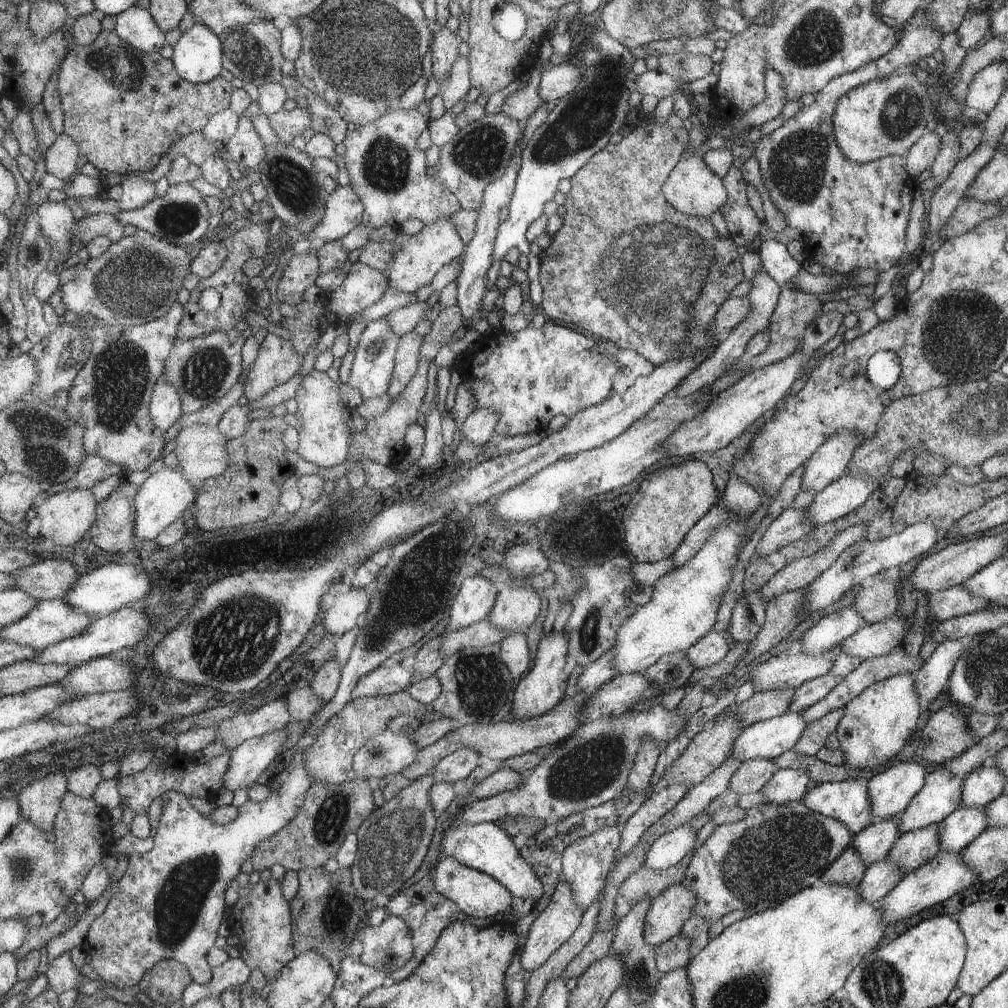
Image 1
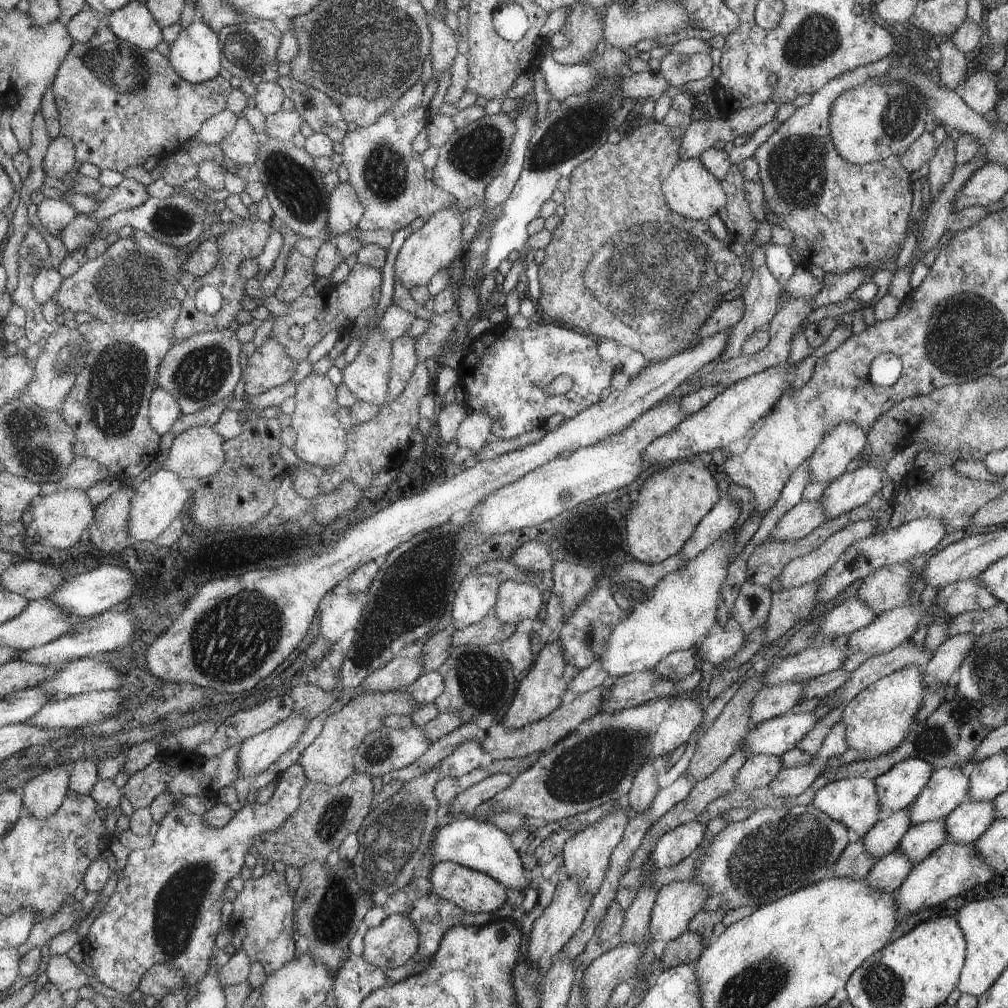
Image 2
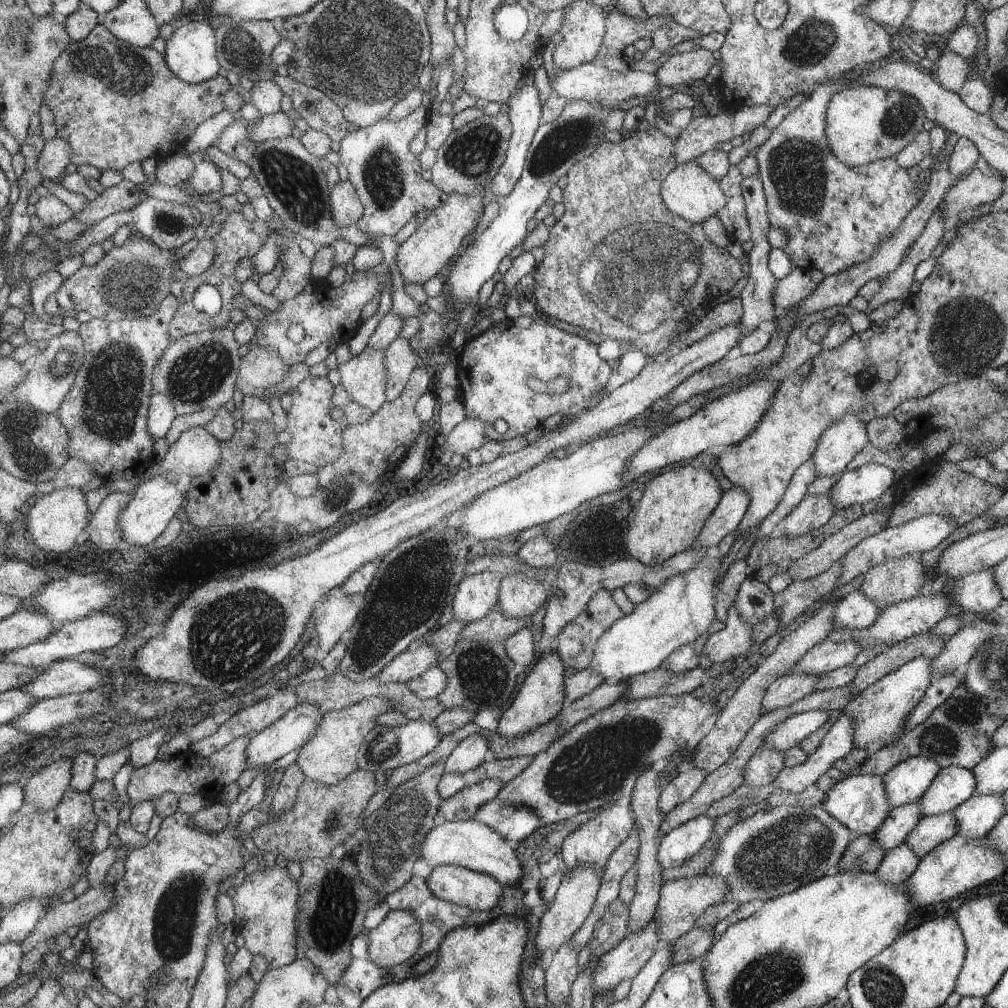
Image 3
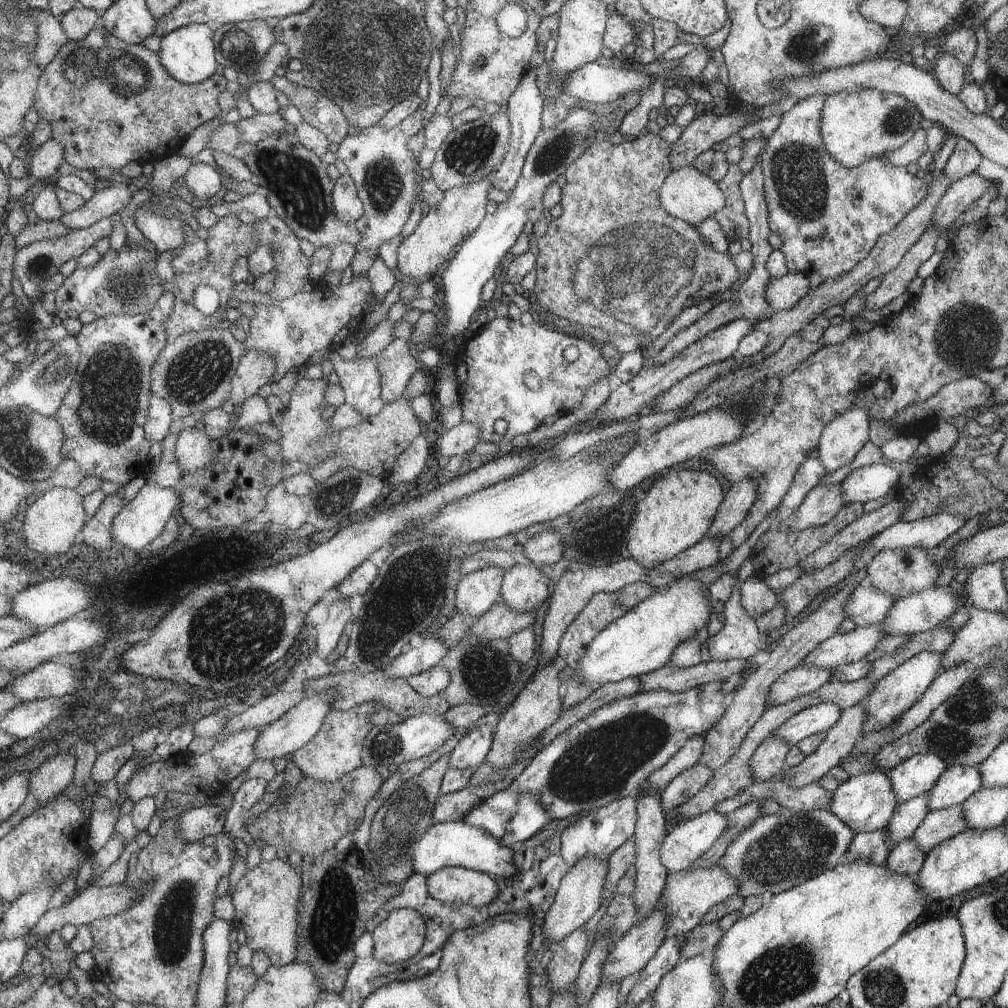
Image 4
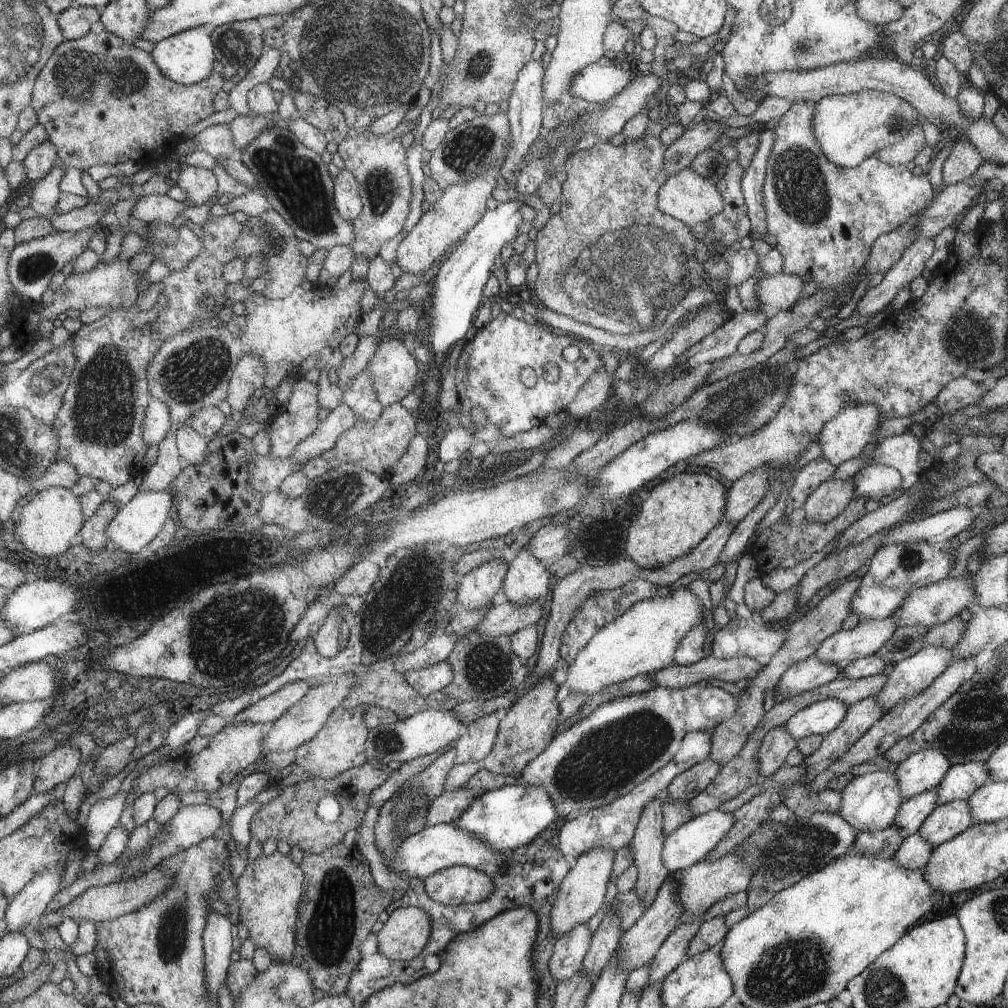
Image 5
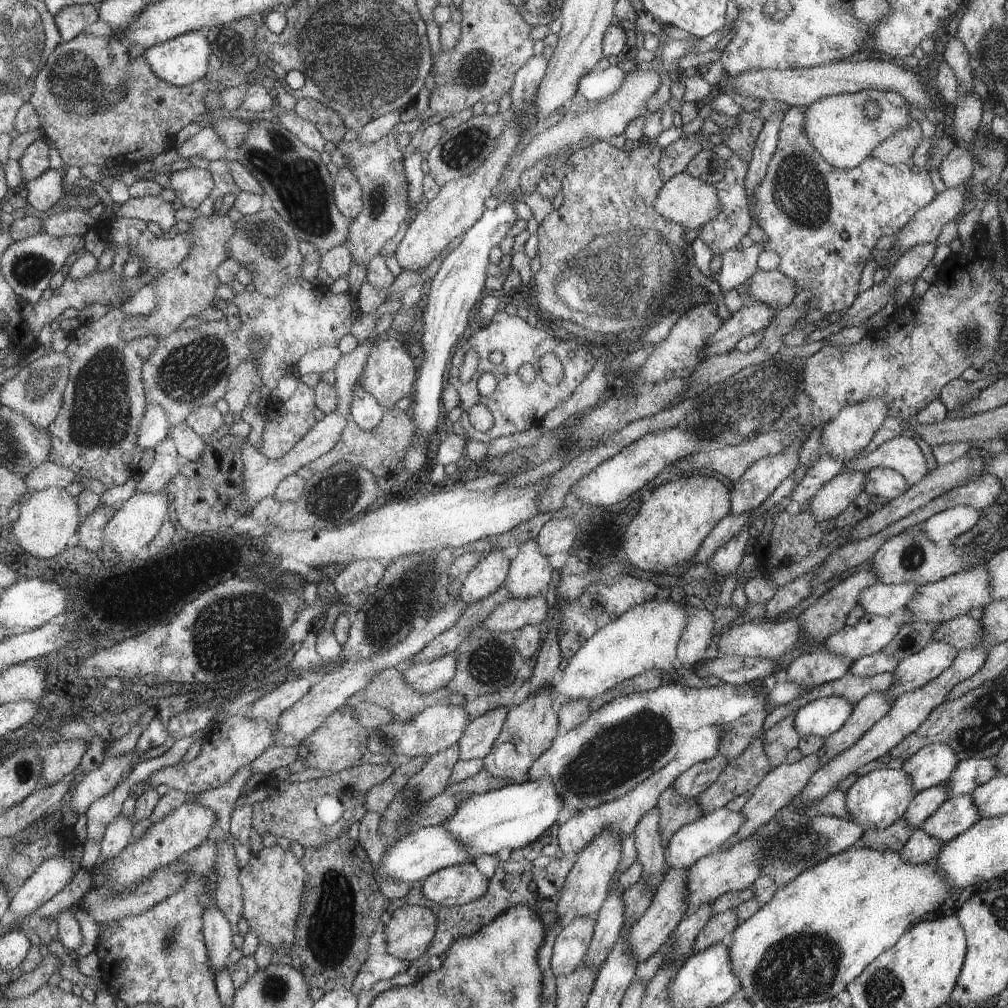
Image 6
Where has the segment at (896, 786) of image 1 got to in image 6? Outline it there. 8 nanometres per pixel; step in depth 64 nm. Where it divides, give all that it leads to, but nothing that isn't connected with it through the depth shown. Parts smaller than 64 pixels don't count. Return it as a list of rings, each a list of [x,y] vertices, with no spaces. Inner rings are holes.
[[[929,744],[910,756],[902,770],[913,780],[914,794],[948,782],[959,764],[957,752],[947,744]]]

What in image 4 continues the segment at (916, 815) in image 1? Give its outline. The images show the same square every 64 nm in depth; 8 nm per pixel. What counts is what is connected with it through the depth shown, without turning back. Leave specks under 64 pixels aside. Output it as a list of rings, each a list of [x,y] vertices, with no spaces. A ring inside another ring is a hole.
[[[976,765],[948,766],[944,775],[926,795],[931,811],[962,805],[983,788],[982,774]]]

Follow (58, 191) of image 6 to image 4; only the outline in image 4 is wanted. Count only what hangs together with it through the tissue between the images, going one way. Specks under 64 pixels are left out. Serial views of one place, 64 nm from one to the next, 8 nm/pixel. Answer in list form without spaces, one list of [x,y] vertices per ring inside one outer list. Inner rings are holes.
[[[63,162],[61,167],[58,168],[56,178],[50,178],[50,180],[46,181],[46,184],[42,186],[42,190],[38,192],[38,196],[36,196],[36,200],[34,200],[34,203],[32,204],[32,208],[40,220],[58,221],[62,219],[64,214],[66,214],[66,212],[61,208],[61,204],[56,197],[54,184],[58,177],[68,175],[70,172],[74,172],[74,168]]]

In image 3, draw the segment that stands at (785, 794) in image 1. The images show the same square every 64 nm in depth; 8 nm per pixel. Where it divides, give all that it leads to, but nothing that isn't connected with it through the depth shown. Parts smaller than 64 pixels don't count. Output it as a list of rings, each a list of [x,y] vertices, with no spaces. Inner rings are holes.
[[[842,712],[833,722],[821,746],[800,766],[785,768],[773,783],[782,791],[802,793],[812,787],[839,759],[847,756],[854,747],[855,721]]]

